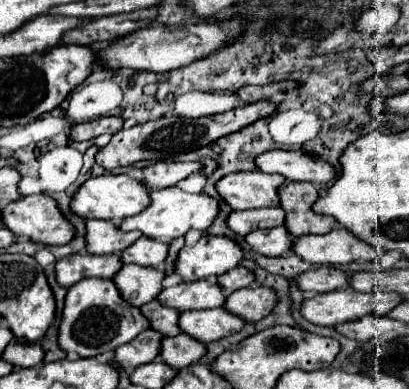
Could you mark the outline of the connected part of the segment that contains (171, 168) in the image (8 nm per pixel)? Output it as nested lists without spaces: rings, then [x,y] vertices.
[[[156,161],[148,167],[142,167],[142,183],[148,189],[162,189],[172,187],[178,181],[186,179],[188,175],[196,173],[202,165],[200,163],[176,163],[176,161]]]

